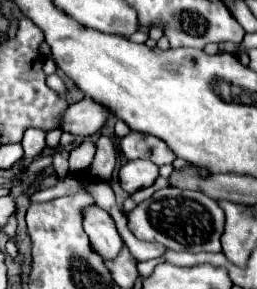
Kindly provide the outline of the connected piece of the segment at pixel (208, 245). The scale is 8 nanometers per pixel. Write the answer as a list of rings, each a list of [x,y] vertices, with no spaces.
[[[161,188],[151,198],[137,204],[135,210],[127,212],[129,230],[139,240],[159,242],[173,252],[219,252],[221,234],[225,224],[225,214],[221,206],[203,192],[197,190],[179,190],[179,188]]]

